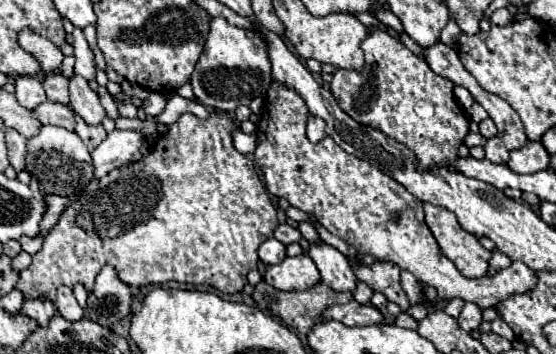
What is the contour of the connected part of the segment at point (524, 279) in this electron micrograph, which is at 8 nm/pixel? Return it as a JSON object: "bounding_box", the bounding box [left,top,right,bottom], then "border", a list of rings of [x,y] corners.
{"bounding_box":[255,85,533,309],"border":[[[271,85],[267,91],[265,109],[257,123],[255,163],[259,165],[267,191],[275,197],[287,199],[293,207],[307,211],[333,235],[345,239],[349,245],[379,261],[391,261],[401,269],[411,271],[419,281],[435,287],[437,299],[425,301],[427,309],[435,309],[437,301],[461,297],[475,303],[479,309],[497,305],[513,293],[529,291],[533,287],[533,271],[521,261],[513,261],[507,269],[495,275],[477,279],[465,277],[445,255],[441,255],[437,241],[429,227],[425,227],[423,203],[415,199],[405,187],[389,179],[383,171],[369,167],[363,159],[345,153],[331,137],[321,143],[309,143],[305,135],[307,107],[305,101],[287,87]]]}

